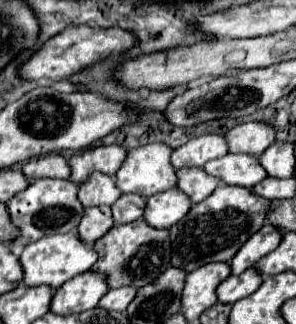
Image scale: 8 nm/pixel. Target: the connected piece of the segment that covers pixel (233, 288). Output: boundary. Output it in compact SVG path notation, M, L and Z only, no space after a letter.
M250 268L250 270L244 270L242 274L238 274L238 276L232 274L230 278L226 278L226 280L218 286L216 294L218 294L218 300L220 300L220 302L224 302L224 304L234 304L236 300L246 298L248 294L252 294L254 290L258 290L260 284L262 284L260 274L254 274L254 268Z

